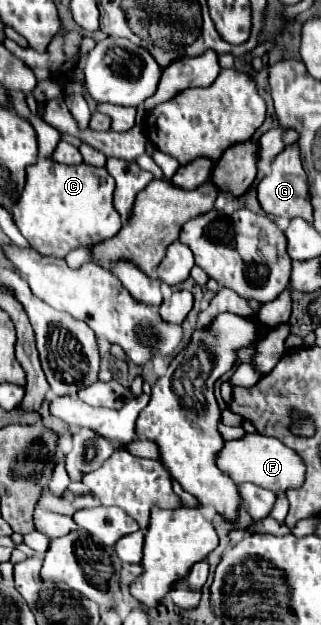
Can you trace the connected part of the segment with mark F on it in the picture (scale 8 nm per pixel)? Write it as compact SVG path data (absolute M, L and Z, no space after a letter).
M245 434L239 440L227 442L217 456L217 466L225 474L229 474L237 484L251 482L275 494L287 492L289 488L299 488L305 480L305 464L301 456L295 450L281 444L281 440L263 434Z

